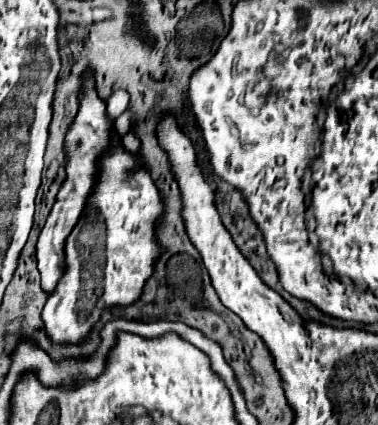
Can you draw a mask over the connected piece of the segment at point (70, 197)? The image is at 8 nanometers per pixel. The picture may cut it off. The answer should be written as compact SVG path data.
M86 69L82 73L82 85L80 85L80 93L78 93L78 113L70 125L70 129L66 131L66 141L64 141L64 153L66 153L66 179L62 181L54 207L46 219L46 225L38 237L38 269L42 275L42 289L52 293L62 271L64 271L64 241L70 235L70 229L76 225L86 197L92 191L92 183L94 183L94 159L98 157L98 153L102 153L108 145L108 129L112 119L106 115L106 101L102 101L98 97L98 93L94 91L94 71Z

